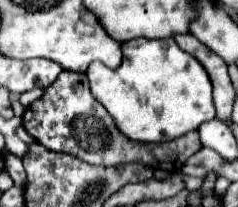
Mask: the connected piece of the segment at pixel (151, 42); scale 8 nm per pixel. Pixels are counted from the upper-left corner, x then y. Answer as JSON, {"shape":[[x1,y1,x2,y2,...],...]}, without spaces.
{"shape":[[132,39,122,43,122,65,118,69,108,69,102,63,92,63,86,71,90,79,92,95,116,117,116,125,126,137,134,141,172,141,188,131,198,129,198,125,214,119,212,103,212,83,206,69,188,53,184,53,174,39]]}

